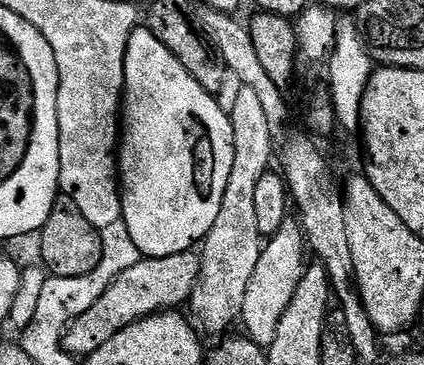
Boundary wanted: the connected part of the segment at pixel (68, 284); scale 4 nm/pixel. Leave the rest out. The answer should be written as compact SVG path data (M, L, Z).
M124 221L115 225L107 225L107 229L101 232L101 244L105 252L99 265L91 269L91 273L83 277L55 275L46 278L46 283L42 285L41 292L37 295L37 327L39 330L45 331L48 327L55 326L56 323L59 325L58 328L68 327L74 319L87 313L87 309L91 309L91 305L95 305L95 301L99 301L103 293L107 293L107 289L115 281L115 277L119 277L119 273L131 269L143 258L135 241L131 241L131 233Z

